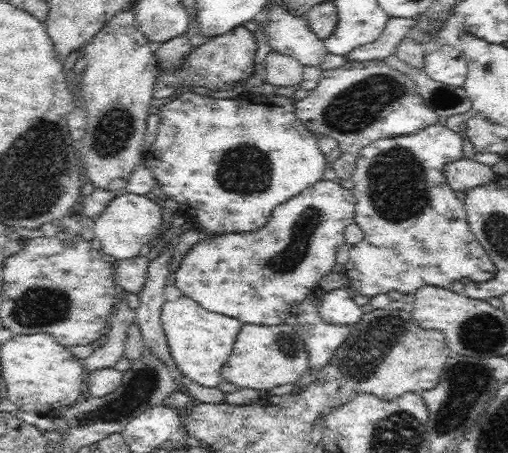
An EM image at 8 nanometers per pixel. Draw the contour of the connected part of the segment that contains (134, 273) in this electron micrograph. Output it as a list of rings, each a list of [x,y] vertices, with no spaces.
[[[142,254],[116,261],[113,271],[119,290],[139,294],[147,278],[150,261]]]

